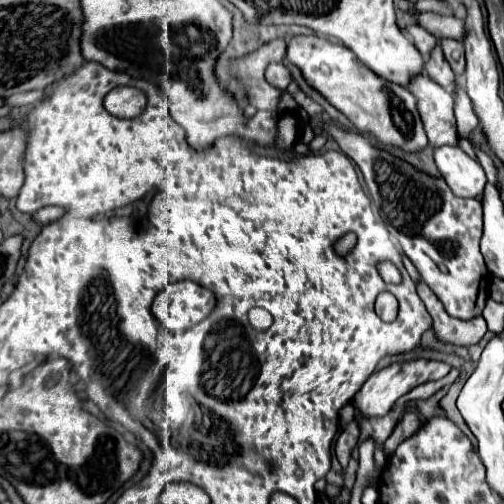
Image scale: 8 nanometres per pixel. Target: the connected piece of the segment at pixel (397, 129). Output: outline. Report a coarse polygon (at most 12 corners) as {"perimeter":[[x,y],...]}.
{"perimeter":[[295,35],[287,57],[357,131],[429,141],[415,97],[351,49]]}

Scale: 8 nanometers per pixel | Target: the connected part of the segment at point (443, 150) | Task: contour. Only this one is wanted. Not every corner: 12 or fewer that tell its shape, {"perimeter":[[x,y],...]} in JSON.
{"perimeter":[[437,147],[435,163],[457,197],[477,197],[485,171],[463,149]]}

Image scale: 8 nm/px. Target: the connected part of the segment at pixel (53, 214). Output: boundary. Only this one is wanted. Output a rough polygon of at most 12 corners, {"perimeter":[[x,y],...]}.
{"perimeter":[[43,207],[33,213],[35,223],[51,223],[63,215],[61,207]]}

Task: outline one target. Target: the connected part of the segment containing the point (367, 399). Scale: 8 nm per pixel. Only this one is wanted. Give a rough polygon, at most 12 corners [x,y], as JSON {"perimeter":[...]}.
{"perimeter":[[427,359],[389,365],[351,399],[361,417],[381,417],[413,387],[443,379]]}

